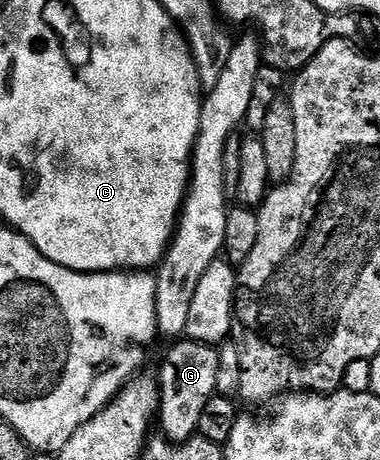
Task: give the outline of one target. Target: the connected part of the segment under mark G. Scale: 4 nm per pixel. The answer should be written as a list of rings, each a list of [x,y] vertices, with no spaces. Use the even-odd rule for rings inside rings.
[[[181,341],[162,359],[162,368],[156,371],[158,380],[158,392],[162,395],[158,402],[157,422],[162,423],[161,434],[169,439],[171,443],[183,443],[188,441],[192,436],[199,434],[198,426],[200,417],[203,416],[204,407],[208,401],[216,394],[216,375],[220,370],[220,357],[218,347],[209,347],[207,343],[191,343]]]

